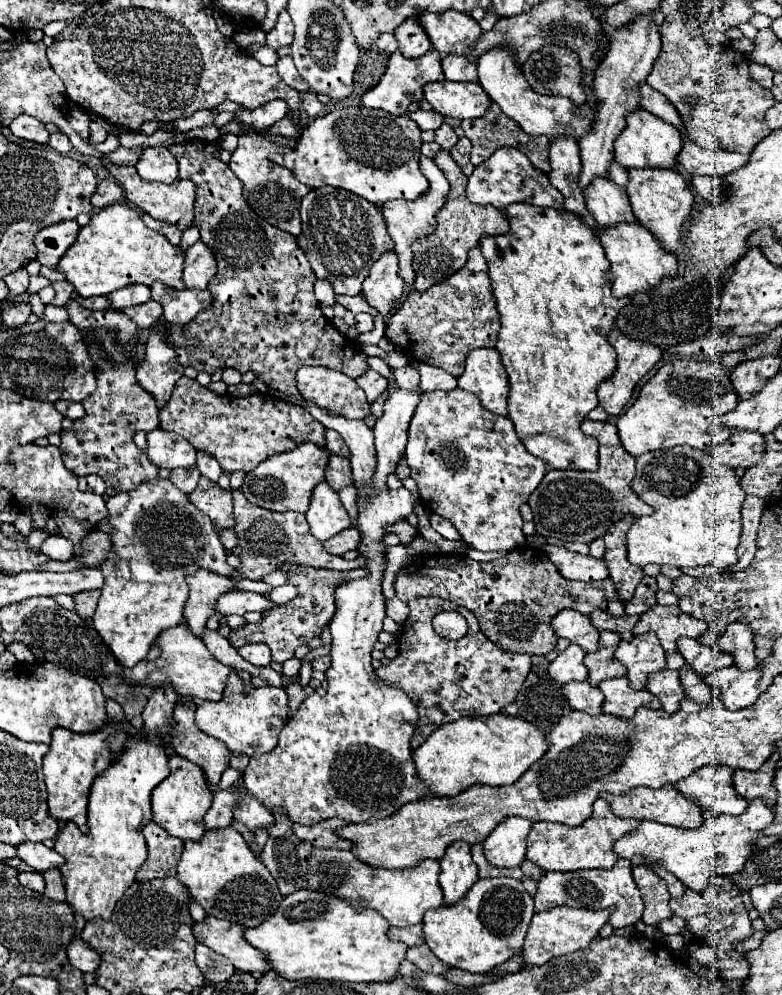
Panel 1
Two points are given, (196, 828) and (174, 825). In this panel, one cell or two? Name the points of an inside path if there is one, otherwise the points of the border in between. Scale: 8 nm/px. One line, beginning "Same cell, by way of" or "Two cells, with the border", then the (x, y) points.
Same cell, by way of (183, 828)

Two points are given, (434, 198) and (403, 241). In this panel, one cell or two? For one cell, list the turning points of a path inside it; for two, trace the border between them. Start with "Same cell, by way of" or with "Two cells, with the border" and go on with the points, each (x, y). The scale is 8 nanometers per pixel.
Same cell, by way of (419, 222)

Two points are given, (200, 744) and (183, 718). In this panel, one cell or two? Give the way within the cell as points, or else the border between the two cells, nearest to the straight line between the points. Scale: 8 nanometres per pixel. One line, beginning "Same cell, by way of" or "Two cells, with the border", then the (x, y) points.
Same cell, by way of (187, 732)

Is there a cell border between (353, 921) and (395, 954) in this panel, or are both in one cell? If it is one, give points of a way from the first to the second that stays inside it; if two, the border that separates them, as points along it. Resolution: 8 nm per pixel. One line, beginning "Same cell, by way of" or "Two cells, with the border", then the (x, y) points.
Same cell, by way of (369, 946)

